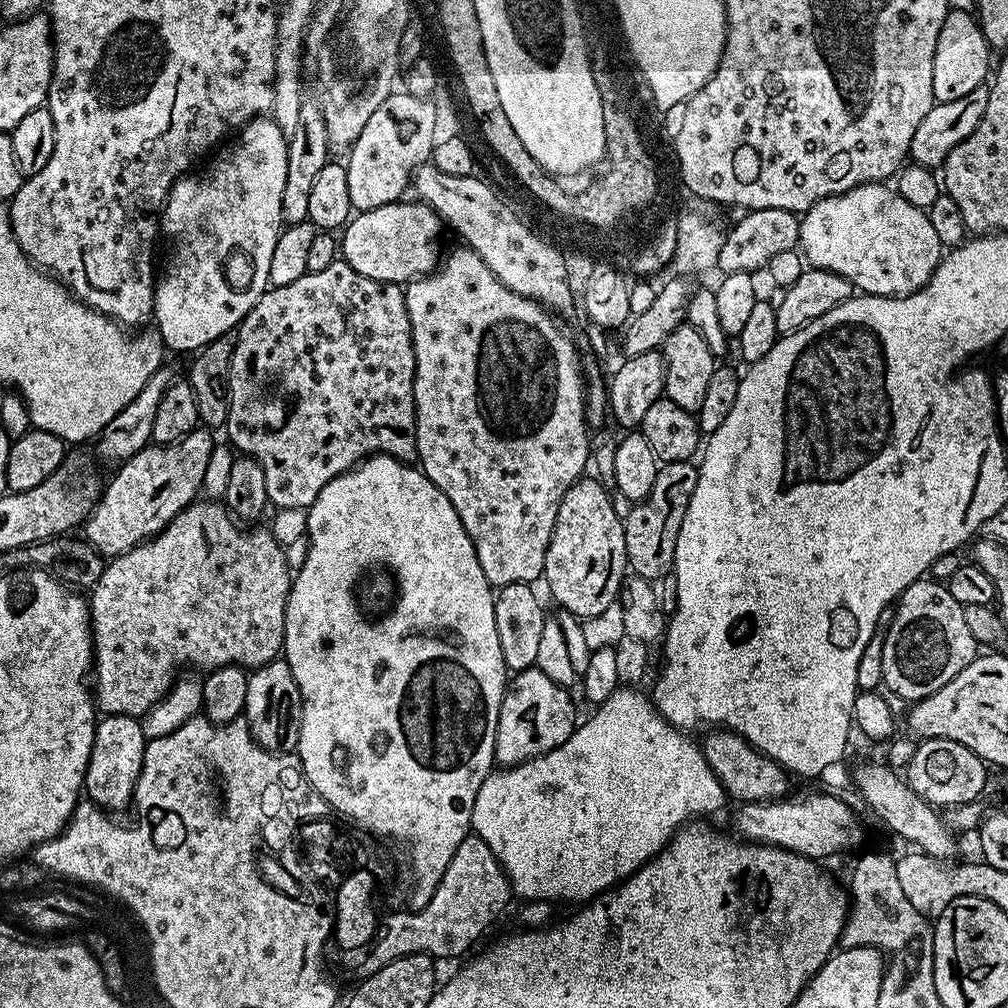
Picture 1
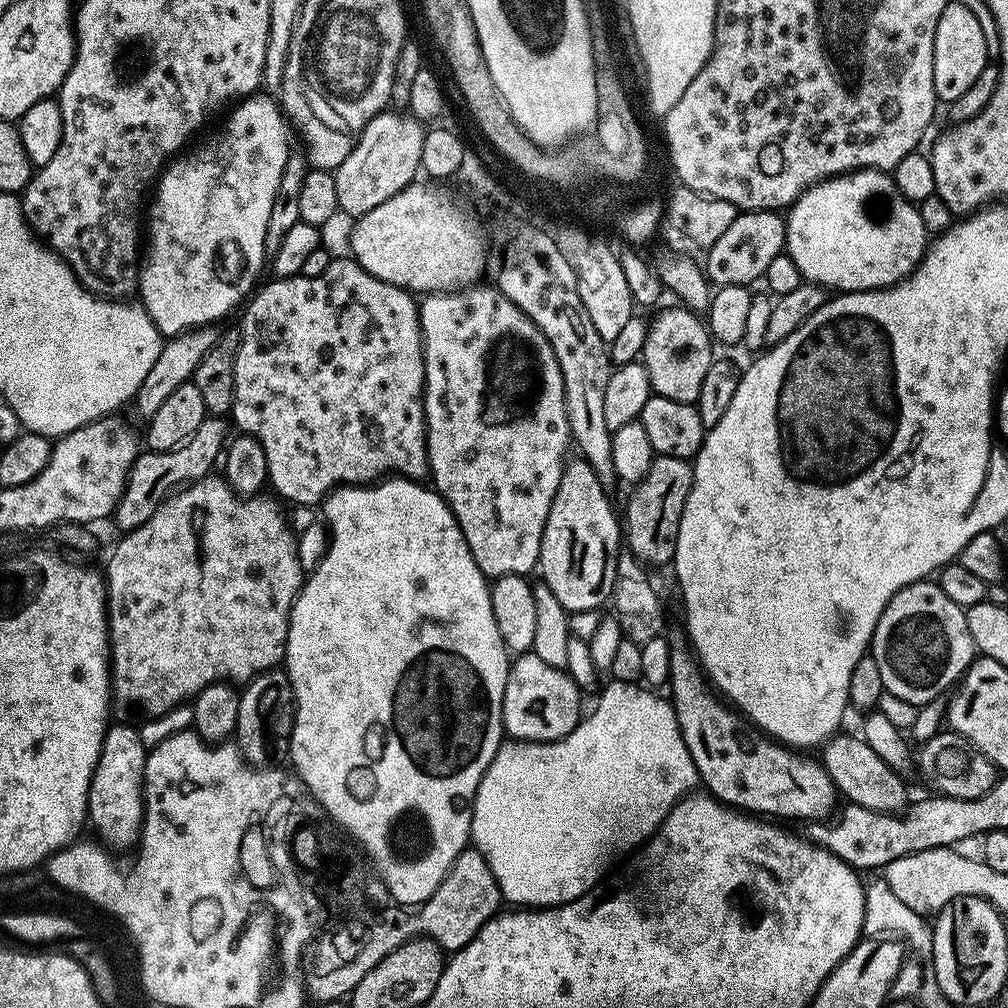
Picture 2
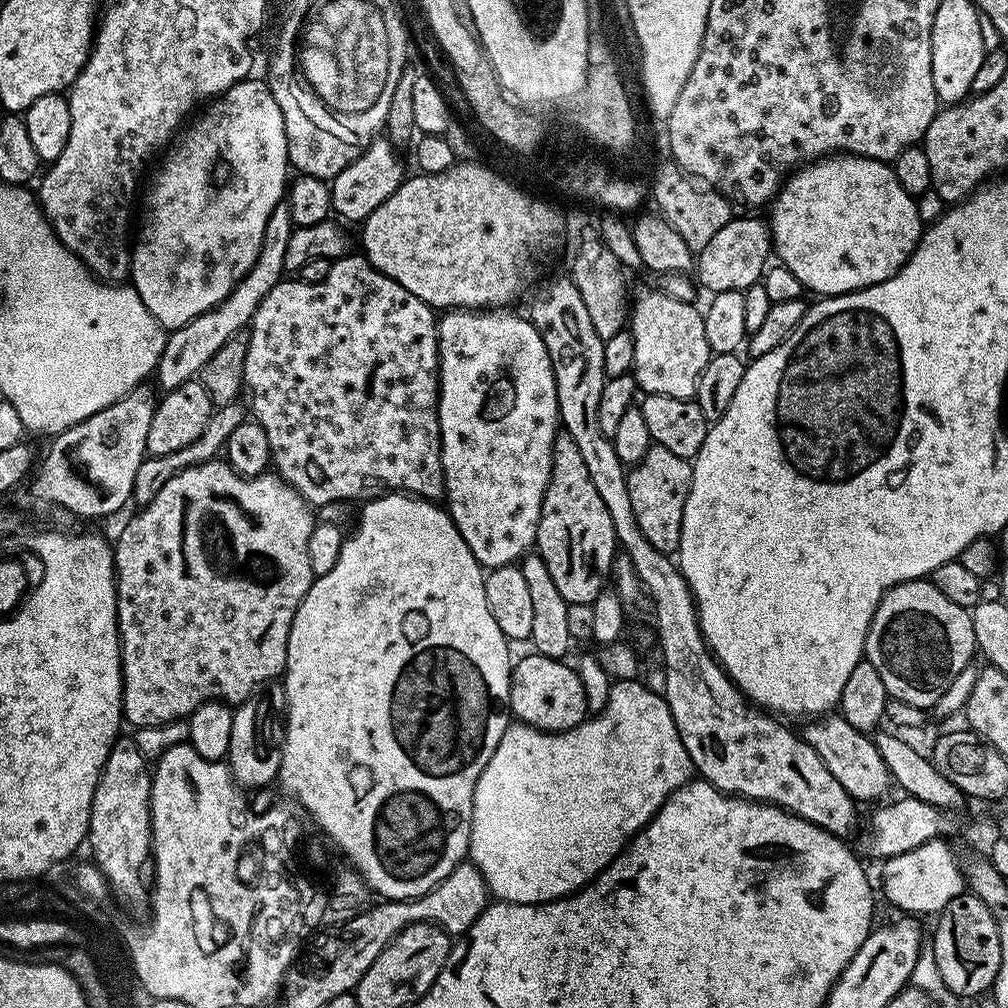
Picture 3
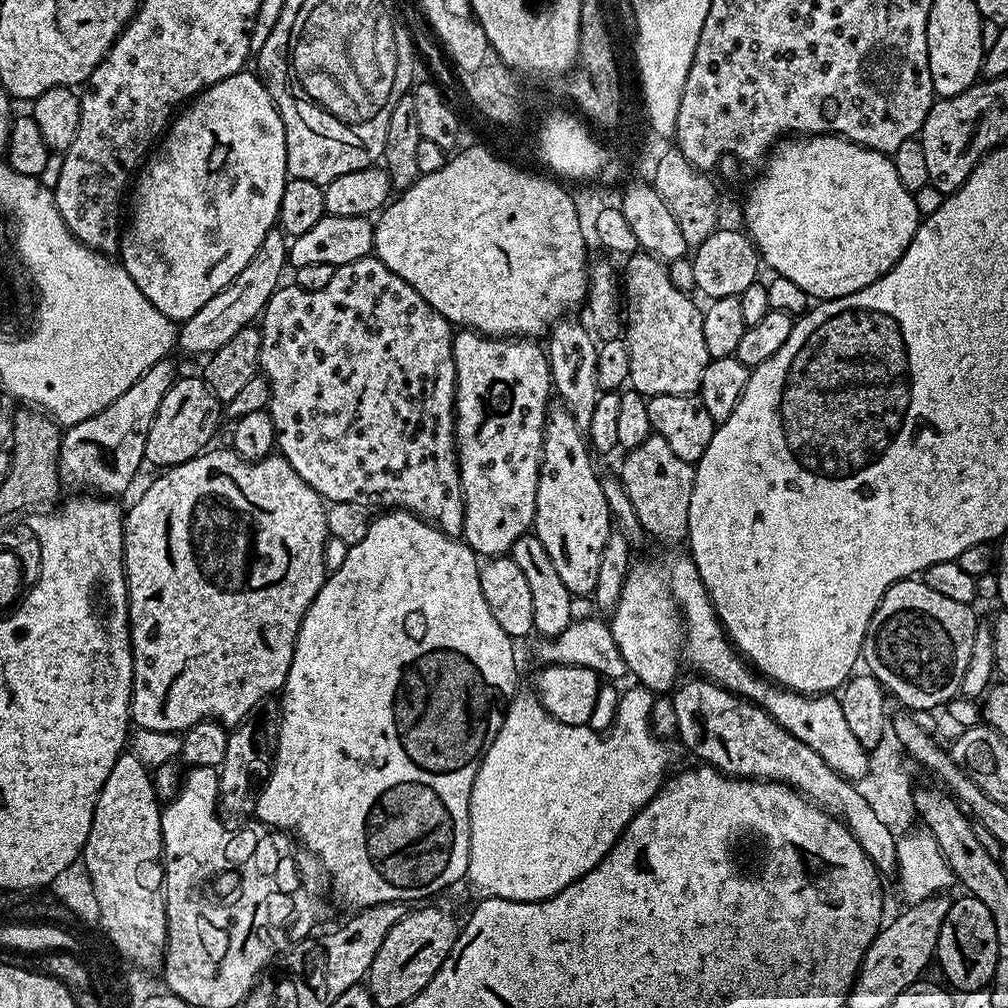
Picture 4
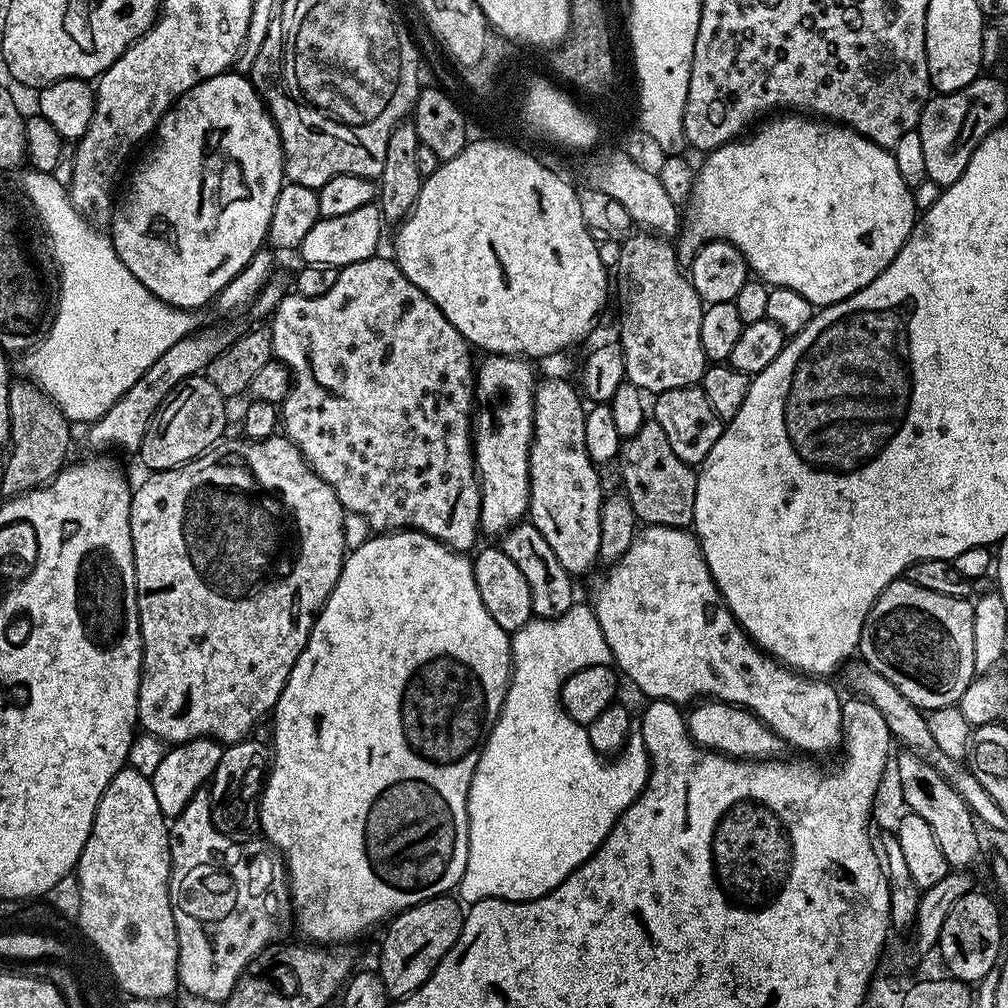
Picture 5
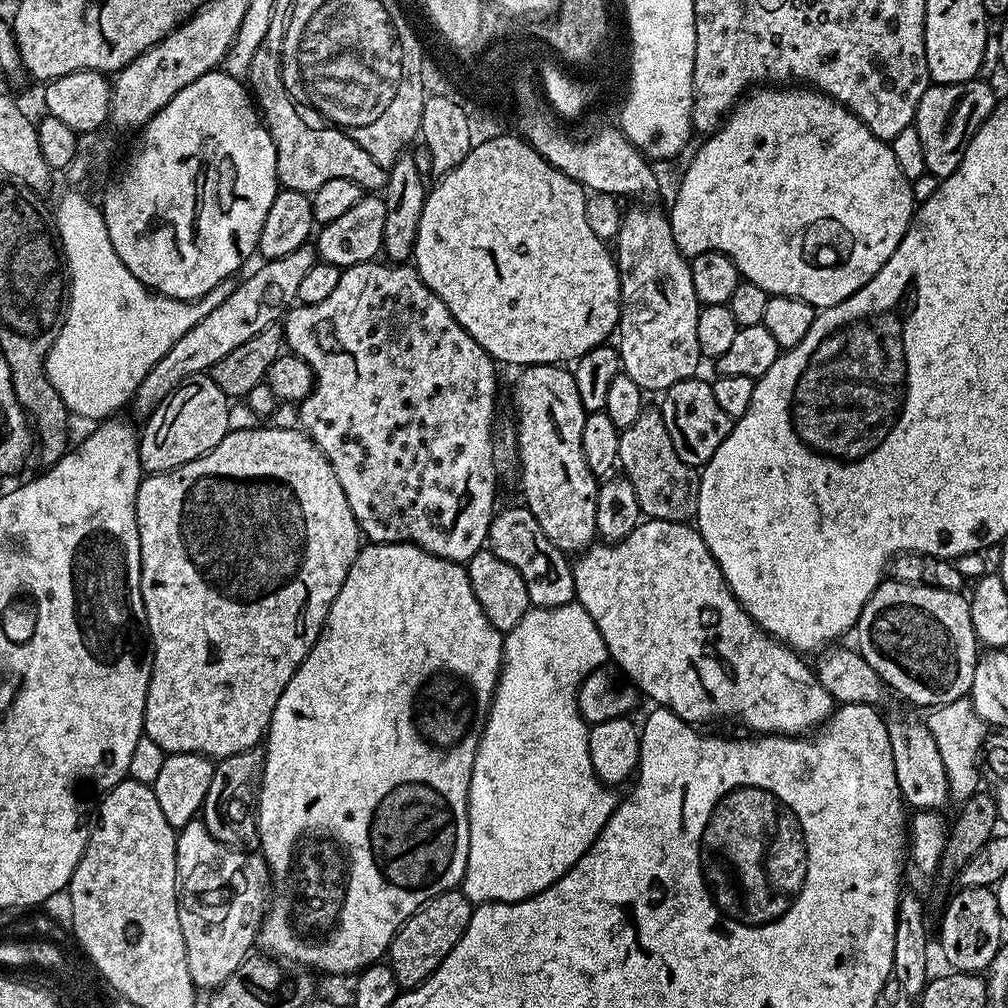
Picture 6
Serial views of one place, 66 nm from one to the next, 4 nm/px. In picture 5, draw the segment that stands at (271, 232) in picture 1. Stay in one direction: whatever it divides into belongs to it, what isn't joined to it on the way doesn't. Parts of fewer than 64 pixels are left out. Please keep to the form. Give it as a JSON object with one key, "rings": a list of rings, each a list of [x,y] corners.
{"rings":[[[229,70],[214,78],[206,78],[198,86],[182,93],[176,99],[176,103],[160,119],[160,127],[155,140],[156,149],[153,150],[152,157],[133,174],[132,185],[129,186],[128,193],[124,197],[121,195],[115,205],[110,225],[110,239],[118,258],[122,258],[126,270],[130,270],[130,274],[134,274],[134,278],[138,278],[138,282],[142,282],[146,290],[150,290],[155,296],[162,298],[167,304],[174,305],[175,308],[200,310],[203,304],[211,305],[222,289],[248,265],[250,258],[254,258],[254,254],[265,247],[270,214],[274,214],[274,202],[280,193],[280,187],[286,182],[280,132],[268,112],[267,104],[252,85],[251,79],[238,71]]]}

